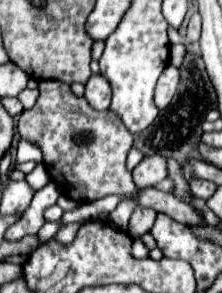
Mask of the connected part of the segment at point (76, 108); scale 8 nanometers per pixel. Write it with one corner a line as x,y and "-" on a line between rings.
41,80
41,96
31,110
25,110
17,122
19,134
31,142
37,142
43,150
47,172
51,180
59,186
61,194
81,200
95,202
107,194
139,194
139,200
123,200
113,212
113,226
127,232
129,216
137,204
155,208
173,216
177,222
187,226
205,226
205,218
199,216
187,202
175,198
173,194
159,192
155,188
137,188
131,180
129,170
125,168
125,158
133,144
133,134
125,124
115,116
115,112
95,112
85,100
85,96
75,96
71,88
63,82

